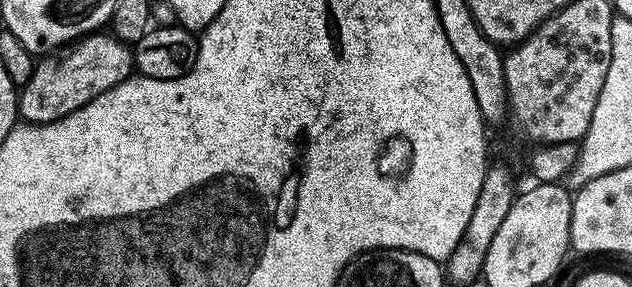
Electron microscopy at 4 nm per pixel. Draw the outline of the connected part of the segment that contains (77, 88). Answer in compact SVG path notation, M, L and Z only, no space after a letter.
M93 32L77 38L76 41L68 43L67 47L59 52L53 52L41 57L36 63L30 80L19 91L18 114L24 122L53 122L94 100L94 96L102 96L114 84L133 77L134 54L129 43L121 40L112 32Z

